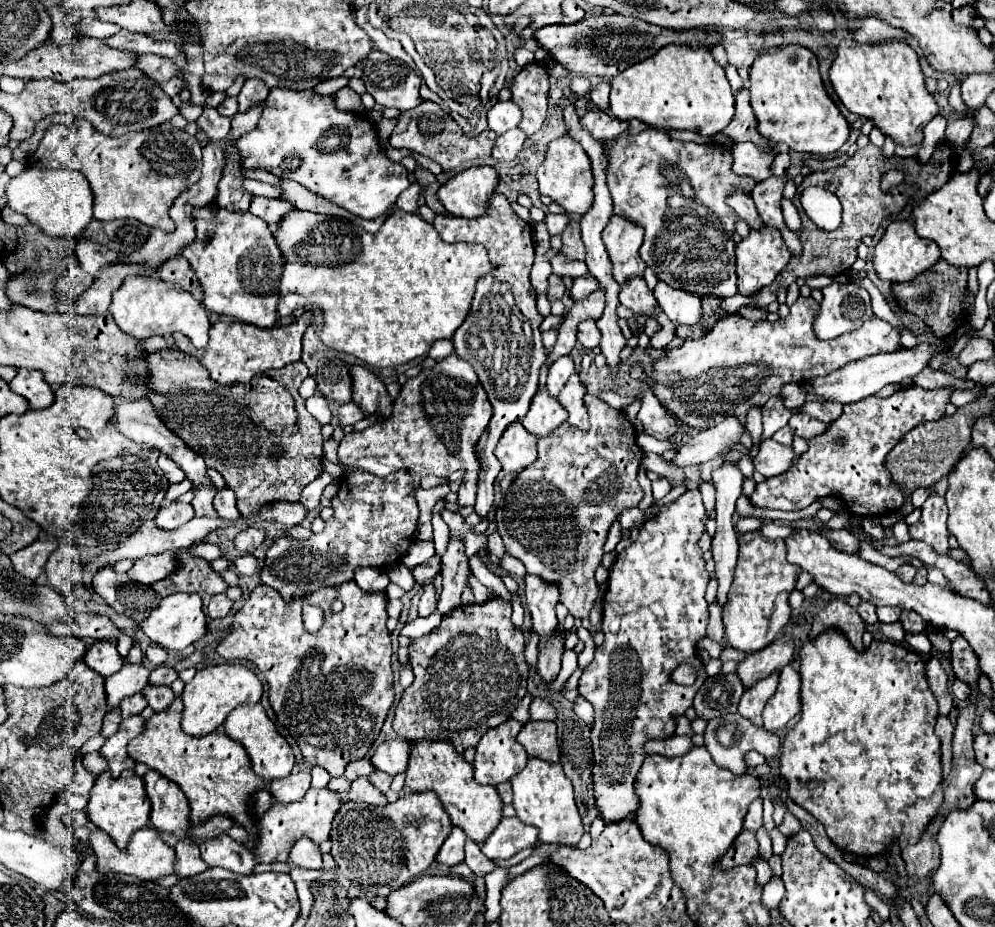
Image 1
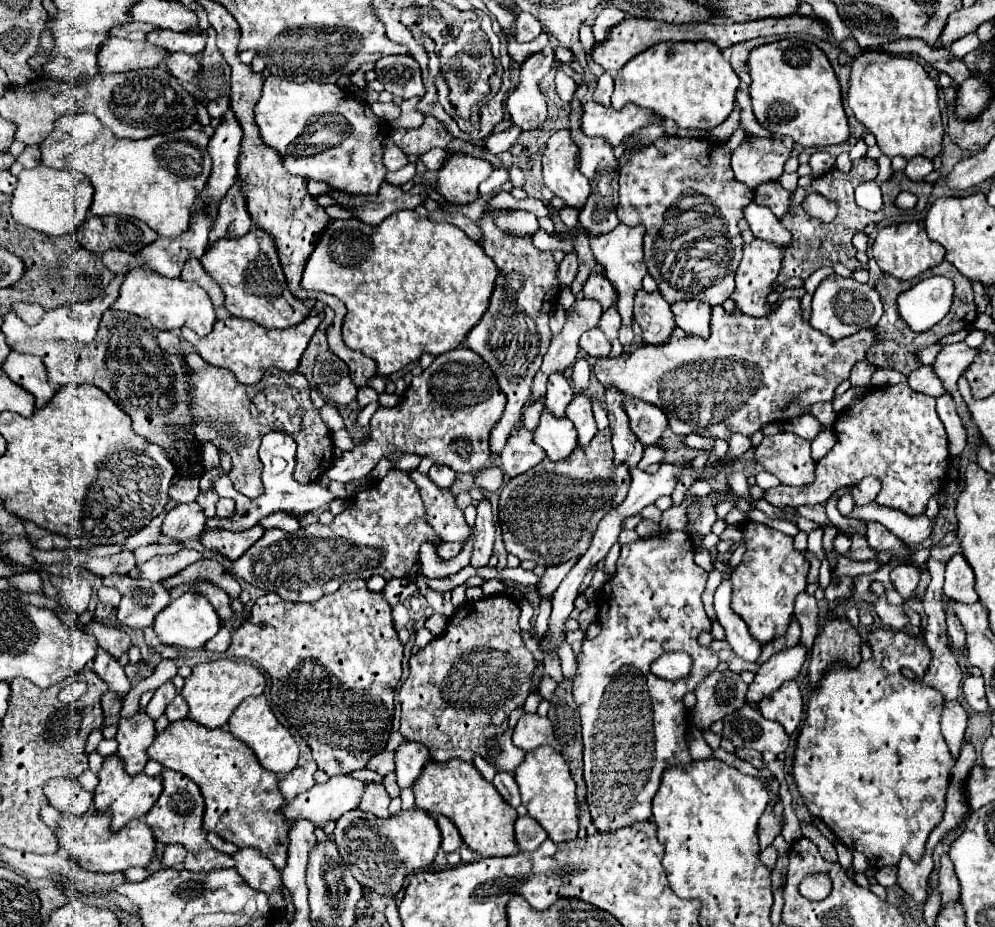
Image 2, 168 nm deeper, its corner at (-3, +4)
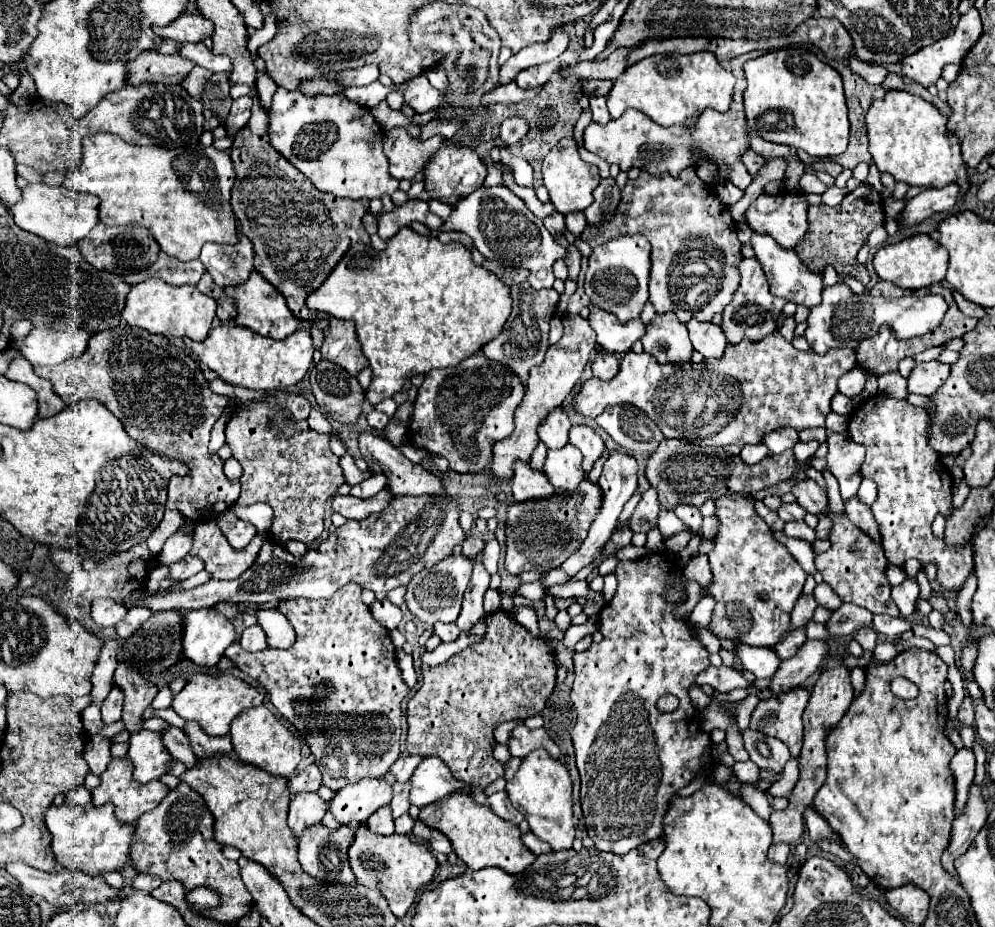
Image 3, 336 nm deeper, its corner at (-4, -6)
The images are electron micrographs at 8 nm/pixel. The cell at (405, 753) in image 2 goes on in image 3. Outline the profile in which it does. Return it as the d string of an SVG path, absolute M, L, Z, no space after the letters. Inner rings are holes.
M425 757L423 763L415 769L415 775L411 777L411 805L417 805L419 809L459 791L469 793L475 803L487 805L485 789L455 779L441 759Z

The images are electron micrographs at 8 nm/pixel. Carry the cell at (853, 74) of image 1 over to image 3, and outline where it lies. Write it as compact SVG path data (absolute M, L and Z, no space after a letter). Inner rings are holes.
M889 91L885 99L875 101L867 111L867 131L869 131L869 153L873 155L875 167L881 173L889 173L895 181L903 181L911 187L935 187L957 183L963 199L969 189L969 177L965 163L961 159L961 147L957 137L947 137L947 117L937 111L937 107L921 97L907 91Z

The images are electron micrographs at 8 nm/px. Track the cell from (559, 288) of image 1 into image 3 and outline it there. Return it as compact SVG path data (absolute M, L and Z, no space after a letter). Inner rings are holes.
M567 245L567 255L565 255L565 263L569 267L569 279L577 281L579 275L579 263L581 263L581 253L575 245Z

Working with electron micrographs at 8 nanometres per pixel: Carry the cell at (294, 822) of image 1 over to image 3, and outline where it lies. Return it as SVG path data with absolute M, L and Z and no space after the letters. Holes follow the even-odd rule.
M363 777L337 791L329 803L329 811L341 825L365 823L379 807L389 805L393 787L383 777Z

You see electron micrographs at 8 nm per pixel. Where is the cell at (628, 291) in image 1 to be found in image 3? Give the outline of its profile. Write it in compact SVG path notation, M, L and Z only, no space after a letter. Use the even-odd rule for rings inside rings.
M675 313L657 315L653 323L649 323L647 333L641 343L649 355L653 355L661 365L673 363L683 365L693 357L693 347L687 335L687 327L677 319Z

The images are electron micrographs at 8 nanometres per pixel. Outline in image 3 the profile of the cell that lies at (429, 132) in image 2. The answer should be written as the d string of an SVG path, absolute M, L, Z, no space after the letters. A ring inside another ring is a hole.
M395 127L383 137L383 153L389 159L389 173L393 179L413 179L423 171L423 163L441 147L443 137L419 141L409 137L405 127Z

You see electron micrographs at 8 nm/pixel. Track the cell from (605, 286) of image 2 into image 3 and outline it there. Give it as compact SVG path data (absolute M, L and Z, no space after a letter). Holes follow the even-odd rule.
M591 307L589 325L597 333L597 343L607 353L627 353L631 345L645 335L645 325L641 319L619 323L615 315L607 315L607 311L595 311L595 307Z

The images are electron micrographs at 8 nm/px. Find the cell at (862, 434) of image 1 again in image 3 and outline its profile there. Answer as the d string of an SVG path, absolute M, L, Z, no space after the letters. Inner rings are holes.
M875 395L867 399L857 413L851 415L849 421L849 435L855 443L861 443L867 447L865 463L861 467L861 475L869 477L877 483L877 499L871 505L871 511L875 515L875 521L879 525L879 533L883 537L885 557L891 565L903 565L907 559L917 559L921 565L933 563L937 567L937 583L943 591L957 593L965 579L973 573L973 543L965 543L963 547L947 545L943 539L935 537L931 531L933 519L937 513L943 517L951 517L953 505L951 505L951 475L947 475L945 467L941 465L941 459L931 451L927 443L927 413L923 407L909 405L903 399L893 399L885 395Z

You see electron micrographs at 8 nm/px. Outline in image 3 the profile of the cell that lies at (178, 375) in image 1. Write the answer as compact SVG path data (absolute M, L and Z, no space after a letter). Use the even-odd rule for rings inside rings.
M279 391L275 395L267 395L261 403L241 403L235 415L227 421L225 435L227 445L231 447L233 457L241 463L241 497L237 499L239 505L251 505L257 501L269 503L273 509L273 537L279 537L279 543L287 543L291 539L301 541L305 545L319 539L323 531L323 507L329 497L337 493L337 489L345 483L339 457L335 457L329 449L329 435L317 433L309 429L307 415L309 415L309 401L301 395L293 395L287 391Z

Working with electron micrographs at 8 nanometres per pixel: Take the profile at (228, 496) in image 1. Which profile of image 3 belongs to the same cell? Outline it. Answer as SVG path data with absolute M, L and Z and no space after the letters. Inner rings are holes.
M233 507L227 509L227 513L219 515L217 523L219 523L219 527L223 527L223 535L227 537L227 541L229 541L231 547L235 547L235 549L245 549L245 547L249 545L249 541L251 541L251 539L255 537L255 533L257 533L257 529L255 529L251 523L241 521L241 519L235 517Z

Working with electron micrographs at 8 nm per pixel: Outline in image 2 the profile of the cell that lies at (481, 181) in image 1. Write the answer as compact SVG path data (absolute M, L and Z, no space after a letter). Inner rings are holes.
M454 153L438 173L436 191L452 205L468 205L478 199L478 185L494 171L486 159Z

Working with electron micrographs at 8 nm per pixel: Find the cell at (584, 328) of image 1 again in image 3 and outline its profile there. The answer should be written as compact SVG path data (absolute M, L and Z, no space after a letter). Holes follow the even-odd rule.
M605 351L593 353L591 369L593 369L593 377L601 381L611 381L619 373L619 359L615 355L607 355Z

